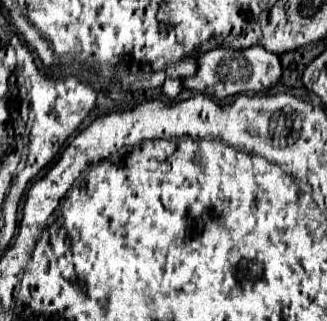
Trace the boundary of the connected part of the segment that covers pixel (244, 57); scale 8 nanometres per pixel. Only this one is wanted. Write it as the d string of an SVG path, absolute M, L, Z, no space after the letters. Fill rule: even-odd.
M256 45L250 49L242 49L242 51L222 47L222 49L212 49L200 57L198 73L194 77L186 77L184 87L190 91L208 95L216 101L222 101L238 93L262 93L278 85L280 79L282 79L280 57L274 53L268 53L264 47Z

